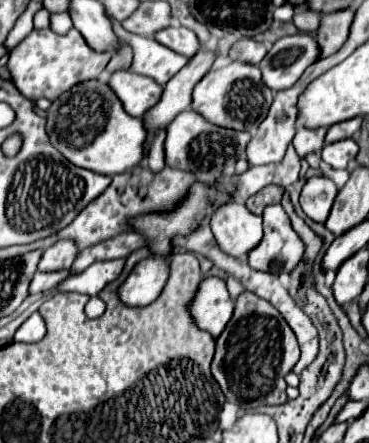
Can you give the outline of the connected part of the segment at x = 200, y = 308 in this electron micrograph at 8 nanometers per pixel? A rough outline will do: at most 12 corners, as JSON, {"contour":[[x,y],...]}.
{"contour":[[205,278],[191,302],[195,324],[217,338],[233,302],[221,278]]}

